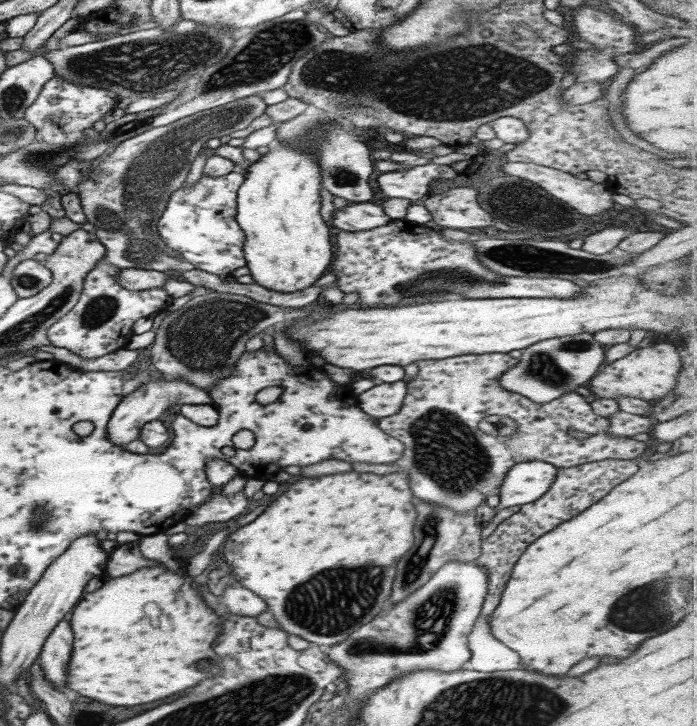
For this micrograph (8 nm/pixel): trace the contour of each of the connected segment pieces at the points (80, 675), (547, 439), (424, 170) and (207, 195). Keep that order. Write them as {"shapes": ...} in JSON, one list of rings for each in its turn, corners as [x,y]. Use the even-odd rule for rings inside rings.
{"shapes":[[[[140,568],[113,580],[103,577],[103,582],[101,588],[84,592],[71,609],[68,623],[73,630],[73,652],[67,664],[67,686],[71,690],[109,706],[137,706],[173,696],[195,686],[203,678],[219,674],[219,668],[215,666],[219,658],[213,656],[211,642],[227,616],[223,608],[219,608],[217,614],[211,614],[199,594],[195,596],[193,606],[191,600],[177,600],[177,592],[185,580],[165,568]]],[[[506,353],[416,361],[417,374],[406,382],[400,409],[391,416],[376,419],[376,425],[386,435],[404,446],[401,456],[393,463],[355,464],[353,470],[373,474],[404,472],[415,498],[463,515],[475,510],[483,498],[497,493],[504,474],[514,464],[542,460],[558,469],[605,459],[629,460],[645,450],[641,441],[614,437],[605,431],[608,420],[595,415],[589,400],[575,391],[543,404],[509,392],[499,378],[516,362]],[[487,416],[512,418],[519,427],[509,436],[487,435],[478,429],[479,420]],[[568,428],[585,432],[589,437],[571,437]]],[[[427,163],[407,170],[380,173],[376,181],[379,192],[385,198],[407,198],[410,204],[415,204],[421,196],[430,193],[435,180],[450,180],[456,175],[456,170],[449,165]]],[[[234,170],[223,176],[205,176],[191,185],[182,184],[167,199],[166,208],[156,224],[158,236],[165,246],[182,260],[222,278],[245,266],[242,247],[244,233],[236,222],[236,192],[243,182],[243,171]]]]}

